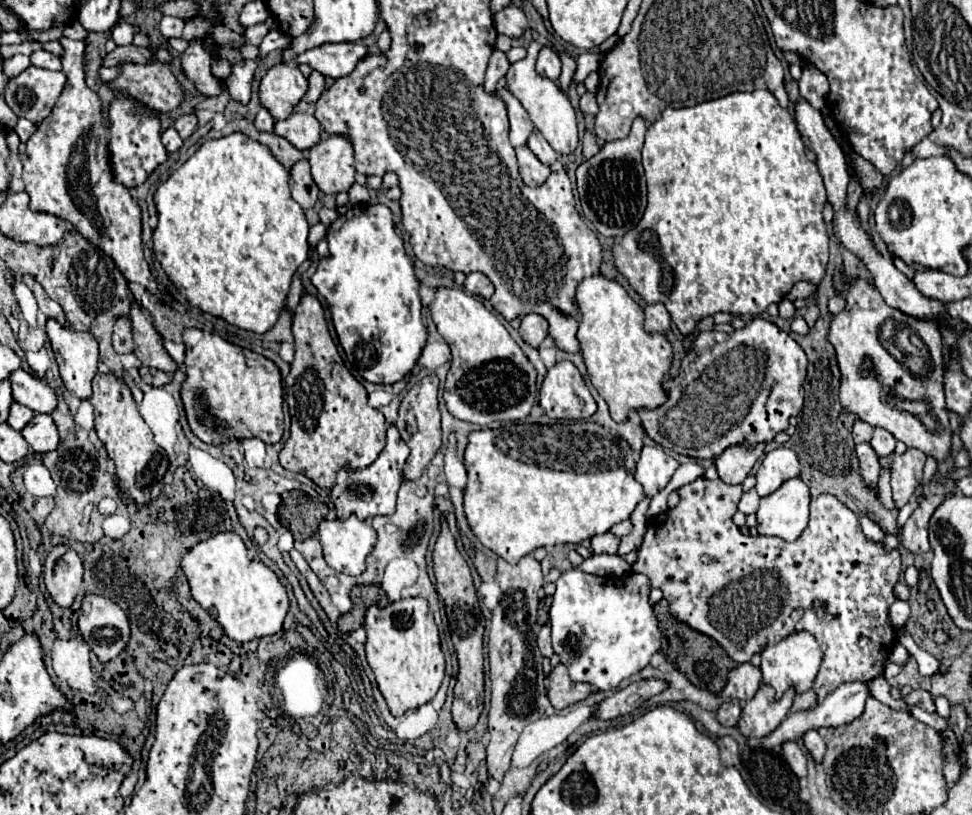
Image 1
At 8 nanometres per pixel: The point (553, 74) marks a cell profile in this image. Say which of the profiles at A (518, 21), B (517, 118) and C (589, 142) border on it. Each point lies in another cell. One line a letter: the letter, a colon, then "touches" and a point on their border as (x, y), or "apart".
A: apart
B: apart
C: apart

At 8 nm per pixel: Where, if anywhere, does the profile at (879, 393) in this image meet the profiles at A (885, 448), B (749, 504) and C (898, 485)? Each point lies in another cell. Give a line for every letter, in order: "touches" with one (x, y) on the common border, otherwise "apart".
A: touches (887, 431)
B: apart
C: touches (918, 449)

